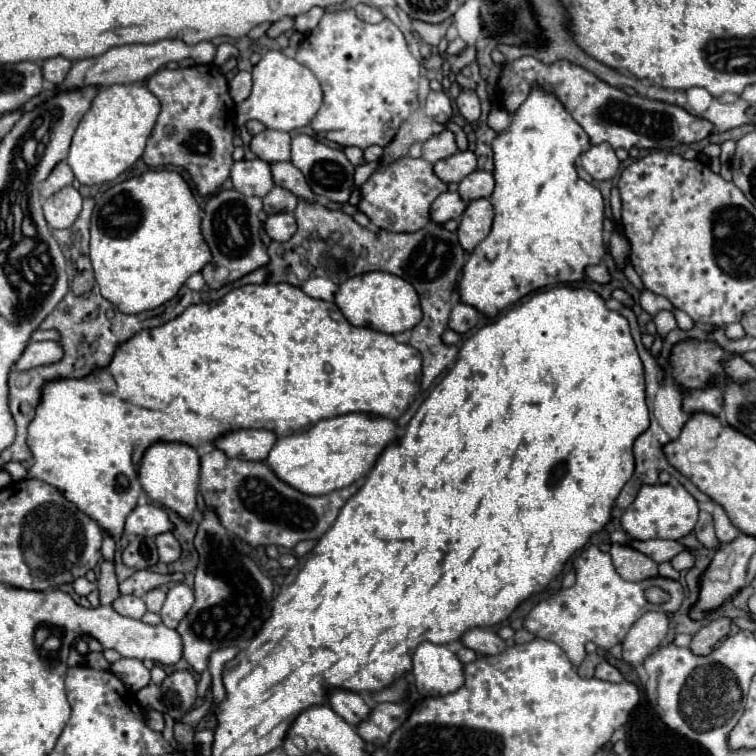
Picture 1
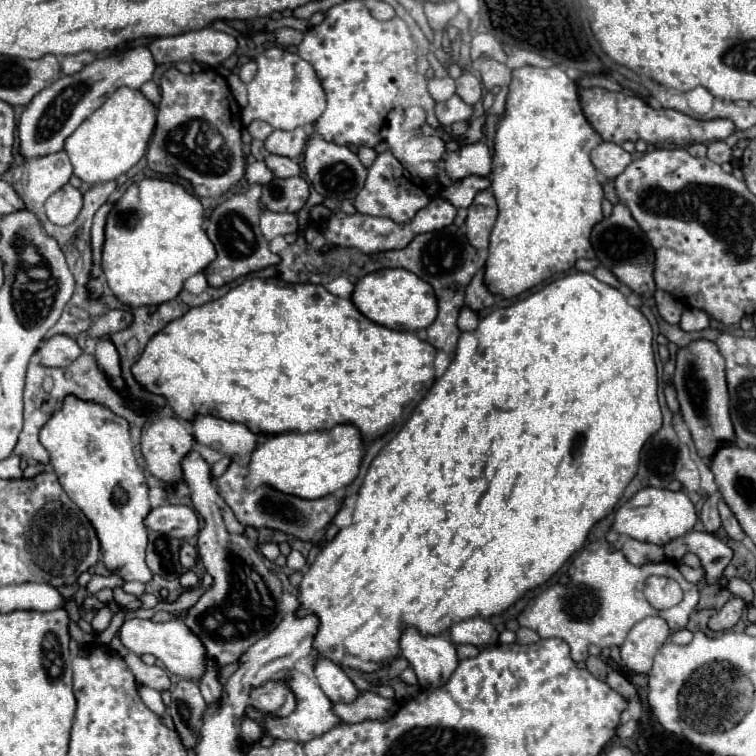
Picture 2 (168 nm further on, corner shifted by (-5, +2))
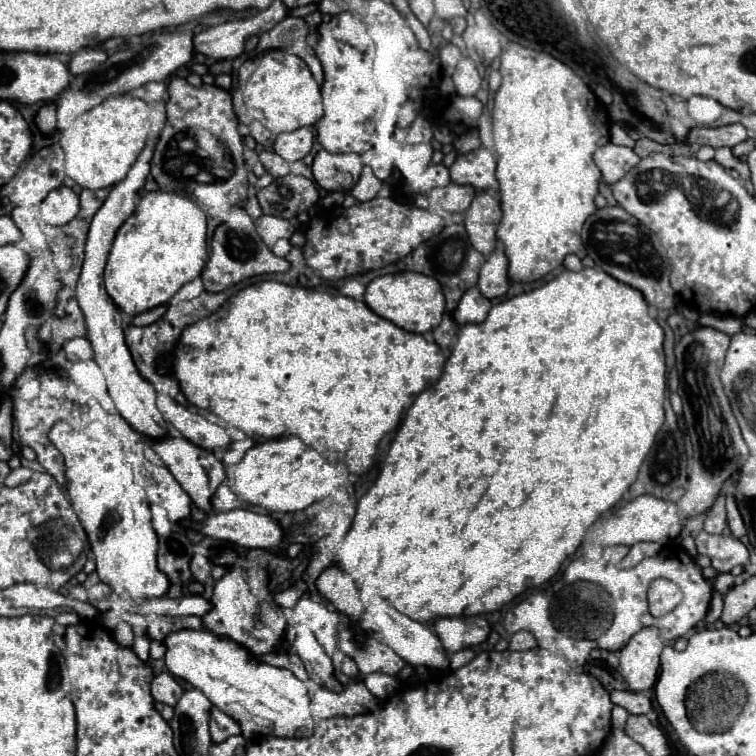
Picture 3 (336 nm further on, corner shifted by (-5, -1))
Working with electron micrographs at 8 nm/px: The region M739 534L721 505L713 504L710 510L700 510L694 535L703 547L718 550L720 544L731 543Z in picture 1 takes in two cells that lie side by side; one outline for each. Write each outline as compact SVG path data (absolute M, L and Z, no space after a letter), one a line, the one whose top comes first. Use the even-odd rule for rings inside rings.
M713 504L710 510L714 519L714 529L718 541L720 541L720 544L731 543L731 541L739 536L739 529L731 523L729 516L721 505Z
M700 510L697 523L694 527L694 535L696 535L703 547L718 550L720 541L716 537L711 510Z

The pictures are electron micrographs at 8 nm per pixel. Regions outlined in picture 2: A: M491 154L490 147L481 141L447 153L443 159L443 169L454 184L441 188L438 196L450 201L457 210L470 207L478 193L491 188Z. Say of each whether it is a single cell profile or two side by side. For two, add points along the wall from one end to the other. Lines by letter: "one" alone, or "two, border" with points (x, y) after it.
A: two, border (488, 176), (468, 174), (454, 182)

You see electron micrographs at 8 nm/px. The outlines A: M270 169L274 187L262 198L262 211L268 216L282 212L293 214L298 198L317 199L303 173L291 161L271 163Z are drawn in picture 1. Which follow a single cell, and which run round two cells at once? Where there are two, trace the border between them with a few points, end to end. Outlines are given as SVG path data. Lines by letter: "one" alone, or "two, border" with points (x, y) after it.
A: two, border (274, 186), (280, 185), (287, 188), (297, 198)

